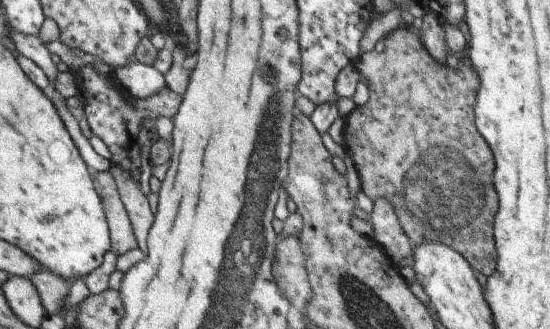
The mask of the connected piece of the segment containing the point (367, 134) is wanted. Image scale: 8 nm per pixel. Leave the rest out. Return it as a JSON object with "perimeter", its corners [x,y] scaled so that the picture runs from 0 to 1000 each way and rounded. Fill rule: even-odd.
{"perimeter":[[[729,76],[707,94],[698,112],[696,152],[689,158],[682,152],[662,158],[644,188],[645,213],[653,225],[660,225],[671,246],[669,301],[664,316],[645,319],[625,356],[624,438],[620,444],[625,462],[631,462],[638,477],[655,547],[655,571],[660,578],[660,590],[667,602],[675,602],[676,611],[682,602],[700,602],[715,626],[725,681],[729,681],[729,693],[733,693],[733,705],[736,705],[736,717],[745,729],[749,748],[769,742],[771,736],[804,736],[809,748],[833,763],[856,815],[867,821],[867,827],[875,827],[878,839],[893,839],[902,812],[902,757],[895,717],[895,675],[904,644],[905,614],[904,584],[900,584],[900,565],[896,565],[896,541],[893,541],[896,535],[896,511],[900,511],[896,468],[893,468],[885,432],[878,426],[878,413],[867,401],[862,377],[860,328],[864,328],[864,286],[867,286],[867,267],[871,267],[867,225],[864,225],[864,213],[856,201],[842,195],[840,182],[833,182],[829,213],[813,201],[809,191],[798,195],[798,188],[791,188],[776,164],[776,152],[769,146],[762,109],[745,97],[742,85],[729,85]],[[696,243],[733,243],[733,255],[722,255],[725,267],[711,267],[707,255],[696,255]],[[722,286],[725,286],[725,322],[718,316],[718,304],[711,304],[711,292],[722,292]]]}

